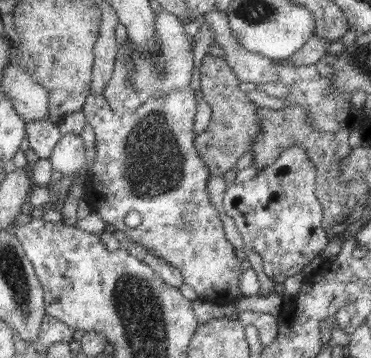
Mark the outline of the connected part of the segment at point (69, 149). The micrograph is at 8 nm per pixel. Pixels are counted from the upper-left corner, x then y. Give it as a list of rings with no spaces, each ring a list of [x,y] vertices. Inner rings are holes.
[[[67,133],[54,146],[49,155],[53,171],[60,171],[65,177],[76,175],[85,165],[85,143],[80,135]]]

